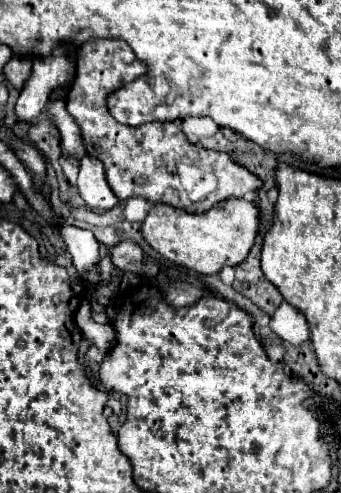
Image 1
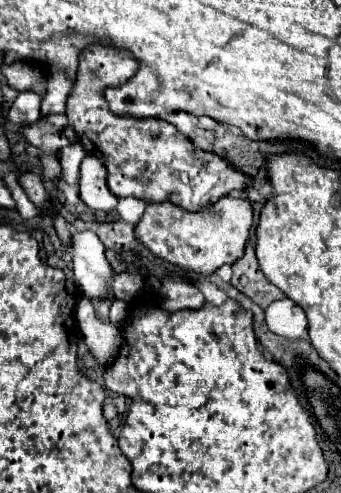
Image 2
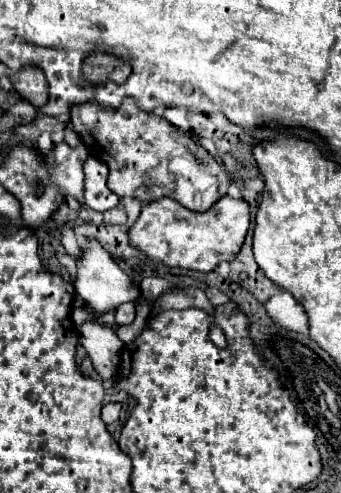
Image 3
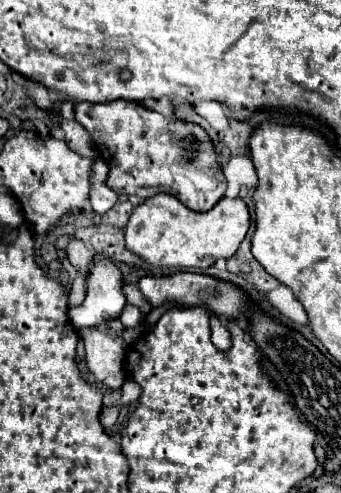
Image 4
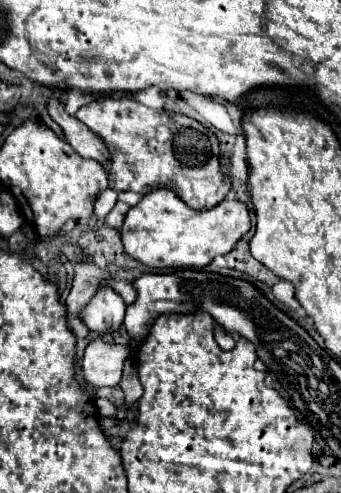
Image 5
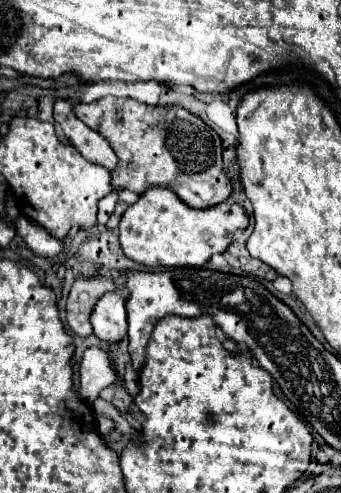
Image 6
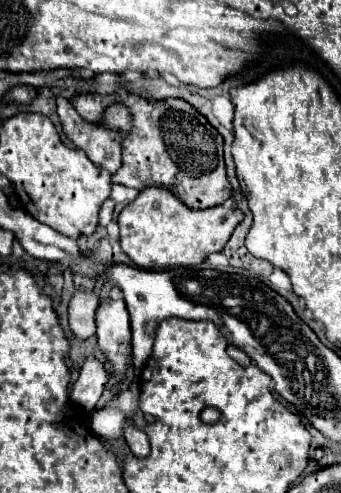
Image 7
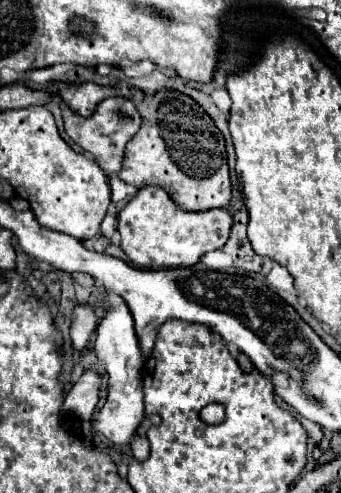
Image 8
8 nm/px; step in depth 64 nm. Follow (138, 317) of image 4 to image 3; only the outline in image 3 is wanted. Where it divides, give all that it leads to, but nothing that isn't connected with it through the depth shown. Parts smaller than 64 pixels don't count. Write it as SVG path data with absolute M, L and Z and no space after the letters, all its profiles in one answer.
M120 304L120 308L115 309L116 325L128 325L131 324L135 319L136 313L135 308L128 308L128 304Z

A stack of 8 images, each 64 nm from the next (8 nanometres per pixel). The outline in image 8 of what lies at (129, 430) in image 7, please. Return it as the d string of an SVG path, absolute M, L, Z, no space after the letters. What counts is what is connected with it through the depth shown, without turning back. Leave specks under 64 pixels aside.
M134 436L130 440L130 448L132 448L132 454L136 460L146 460L150 454L150 444L148 444L146 436Z

